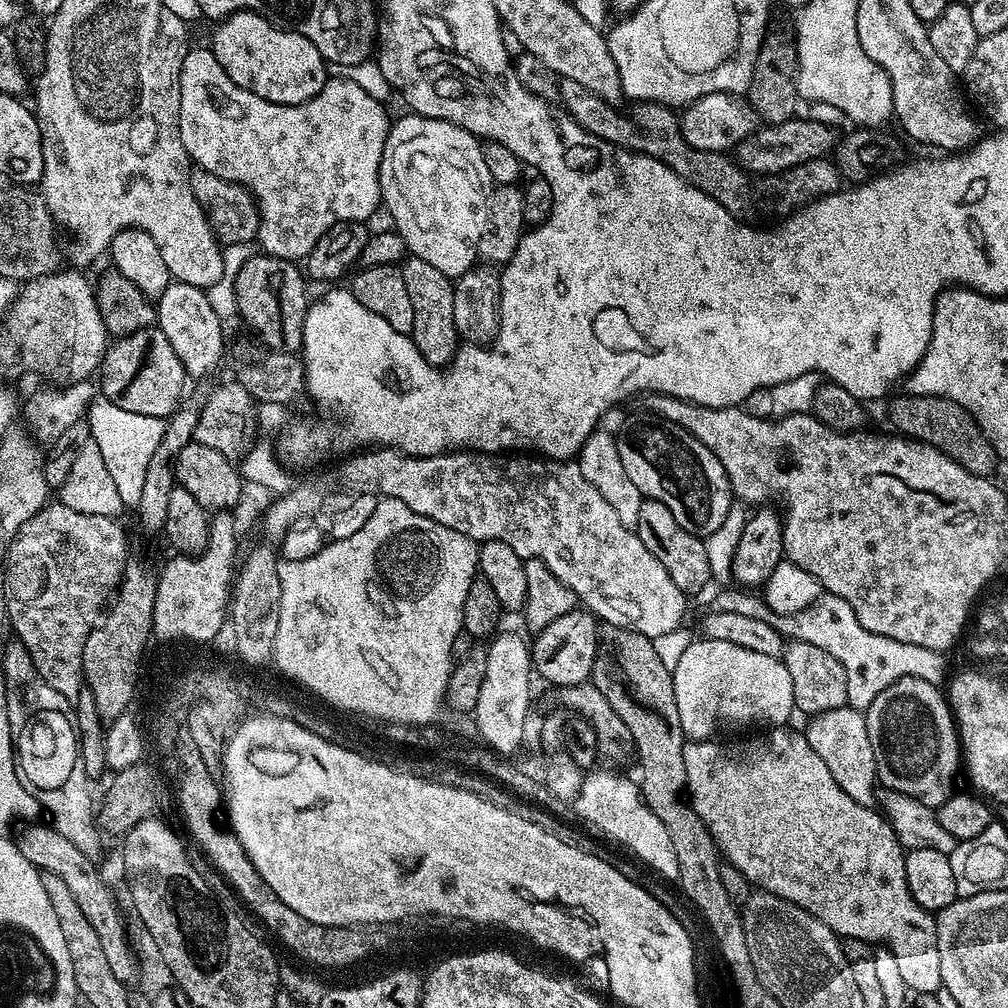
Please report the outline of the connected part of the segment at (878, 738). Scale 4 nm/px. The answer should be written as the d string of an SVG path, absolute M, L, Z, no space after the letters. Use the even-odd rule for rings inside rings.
M903 677L874 698L864 718L877 759L878 780L885 789L901 792L933 810L950 799L956 771L962 768L962 749L954 713L937 685L918 677Z

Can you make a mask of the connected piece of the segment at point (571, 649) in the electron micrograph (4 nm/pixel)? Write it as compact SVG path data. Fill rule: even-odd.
M577 610L554 618L547 626L535 633L536 641L531 641L532 662L537 677L552 684L565 684L575 689L591 677L596 662L596 653L601 651L600 628L597 617L587 610Z

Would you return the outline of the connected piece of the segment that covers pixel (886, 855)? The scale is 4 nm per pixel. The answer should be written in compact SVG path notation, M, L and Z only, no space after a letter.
M772 726L761 736L748 736L737 744L715 744L715 739L704 739L699 742L688 742L684 745L684 761L686 762L686 778L688 779L688 794L706 830L716 840L717 849L722 853L723 859L733 864L748 879L749 884L765 892L772 892L784 900L794 902L802 910L814 914L830 930L841 938L852 942L862 940L880 940L881 945L887 946L895 954L899 969L902 970L902 979L908 990L920 992L919 994L936 994L942 988L942 958L938 950L938 934L936 933L936 918L933 913L927 912L922 906L914 902L906 882L906 866L904 857L906 849L896 837L891 823L875 807L864 807L853 798L847 796L846 791L839 788L834 775L822 762L822 758L815 753L813 746L803 731L791 732L788 726Z

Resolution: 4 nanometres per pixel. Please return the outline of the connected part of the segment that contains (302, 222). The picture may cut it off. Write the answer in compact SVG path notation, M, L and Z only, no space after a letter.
M204 46L204 48L189 47L180 71L180 133L189 157L199 167L214 173L215 176L220 176L224 180L239 184L251 191L252 195L256 197L256 203L260 206L261 221L258 244L264 247L261 249L267 255L279 261L303 261L315 249L319 240L327 237L330 230L335 229L341 222L367 221L367 216L374 215L376 207L378 209L381 207L380 163L390 127L390 119L388 120L386 109L388 108L383 103L376 101L370 94L366 94L362 86L351 78L345 78L345 80L328 79L324 83L324 89L317 96L301 104L275 104L259 96L251 87L235 84L230 78L230 74L226 74L226 70L218 62L216 55L212 53L211 47L208 46Z

